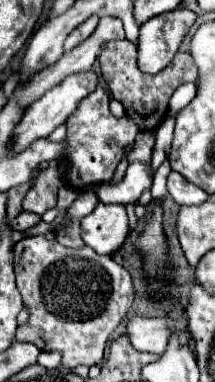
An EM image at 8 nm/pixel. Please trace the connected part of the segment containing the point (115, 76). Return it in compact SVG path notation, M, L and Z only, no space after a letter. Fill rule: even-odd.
M185 36L185 40L181 42L179 52L175 54L173 62L165 70L161 70L157 76L143 74L139 70L139 66L137 66L137 46L129 40L107 42L105 48L101 50L101 54L99 54L101 74L107 82L113 98L123 102L125 114L135 120L139 130L155 130L161 124L161 120L165 118L167 102L169 102L171 94L175 92L175 88L185 84L185 82L193 82L193 60L191 60L191 54L185 50L187 38L189 36Z

